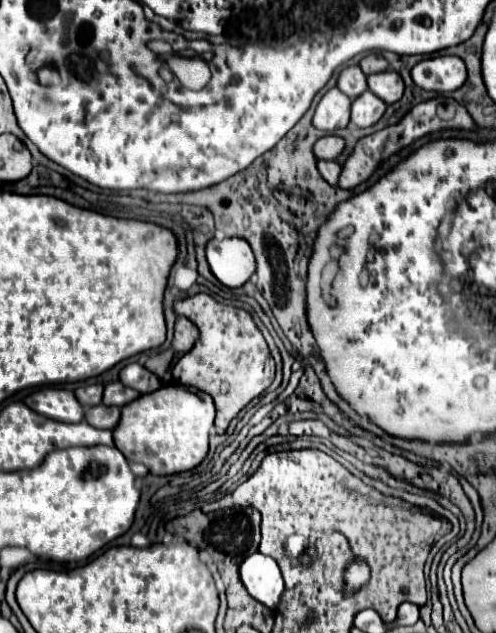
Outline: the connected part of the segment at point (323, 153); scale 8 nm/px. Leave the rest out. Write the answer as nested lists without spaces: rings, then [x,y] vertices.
[[[326,135],[320,137],[314,143],[314,155],[316,159],[336,159],[344,149],[344,139],[336,137],[336,135]]]

